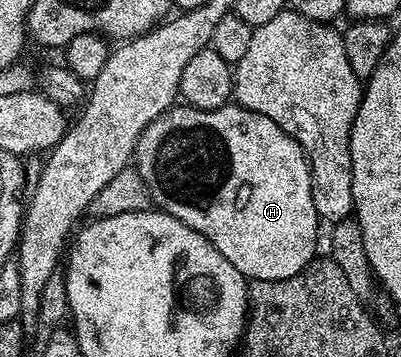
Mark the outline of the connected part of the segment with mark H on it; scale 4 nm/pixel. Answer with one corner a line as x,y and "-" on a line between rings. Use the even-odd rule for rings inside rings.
236,102
215,110
174,106
159,114
159,118
139,134
132,163
149,192
150,201
166,217
203,234
203,238
249,280
291,278
312,264
318,255
319,217
313,201
309,160
301,145
266,116
255,114

